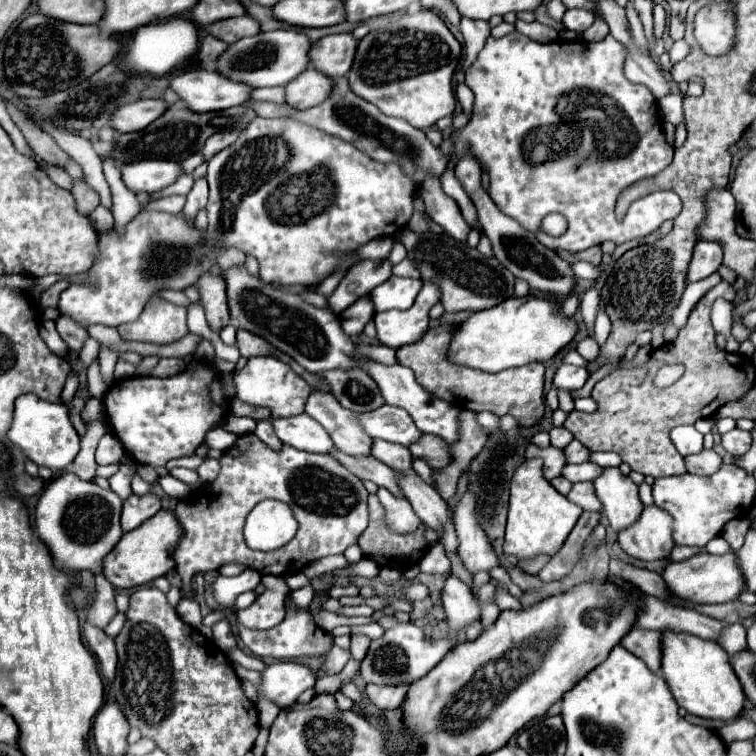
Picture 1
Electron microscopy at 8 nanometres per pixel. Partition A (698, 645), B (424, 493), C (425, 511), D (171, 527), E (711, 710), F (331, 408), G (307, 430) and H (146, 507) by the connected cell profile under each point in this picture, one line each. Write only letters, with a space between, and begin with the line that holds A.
A E
B C
D
F
G
H

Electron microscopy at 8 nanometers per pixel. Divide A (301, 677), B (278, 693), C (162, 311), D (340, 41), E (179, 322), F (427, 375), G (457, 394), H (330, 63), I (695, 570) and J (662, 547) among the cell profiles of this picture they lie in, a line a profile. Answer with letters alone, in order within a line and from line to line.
A B
C E
D H
F G
I
J

